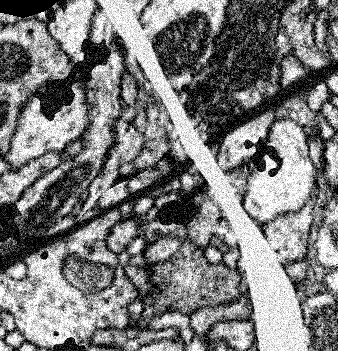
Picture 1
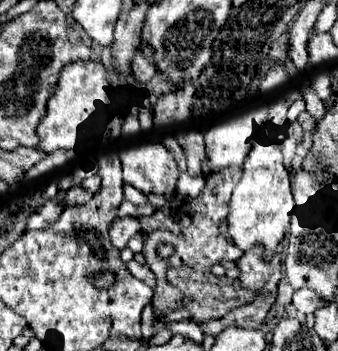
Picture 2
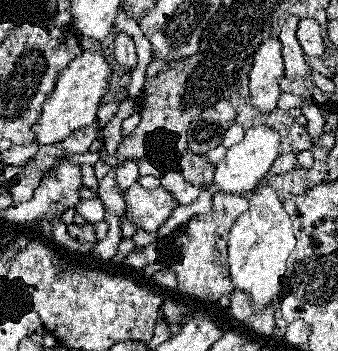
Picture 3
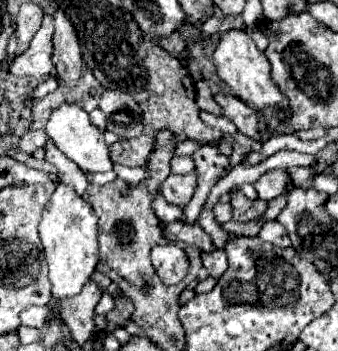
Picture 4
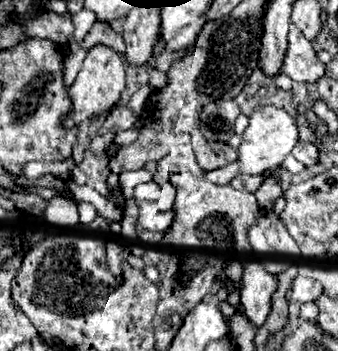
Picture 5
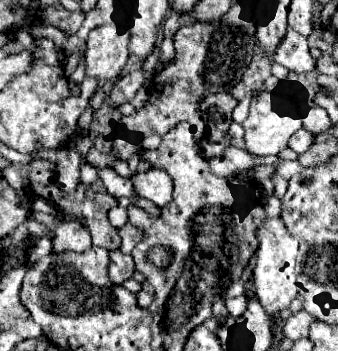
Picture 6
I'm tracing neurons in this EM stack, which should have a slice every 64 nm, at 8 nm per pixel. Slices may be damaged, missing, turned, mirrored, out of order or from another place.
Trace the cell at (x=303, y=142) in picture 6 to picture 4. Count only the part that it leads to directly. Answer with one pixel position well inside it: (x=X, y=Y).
(x=33, y=140)

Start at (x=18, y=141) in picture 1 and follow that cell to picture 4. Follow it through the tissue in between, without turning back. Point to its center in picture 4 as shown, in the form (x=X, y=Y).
(x=237, y=62)

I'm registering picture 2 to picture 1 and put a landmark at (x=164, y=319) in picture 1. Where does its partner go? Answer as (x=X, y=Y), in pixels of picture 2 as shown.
(x=172, y=322)

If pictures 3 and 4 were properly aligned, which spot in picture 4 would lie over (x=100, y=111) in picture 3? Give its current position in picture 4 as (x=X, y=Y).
(x=232, y=96)

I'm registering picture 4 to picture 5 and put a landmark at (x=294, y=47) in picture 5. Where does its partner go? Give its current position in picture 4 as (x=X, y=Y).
(x=45, y=45)

